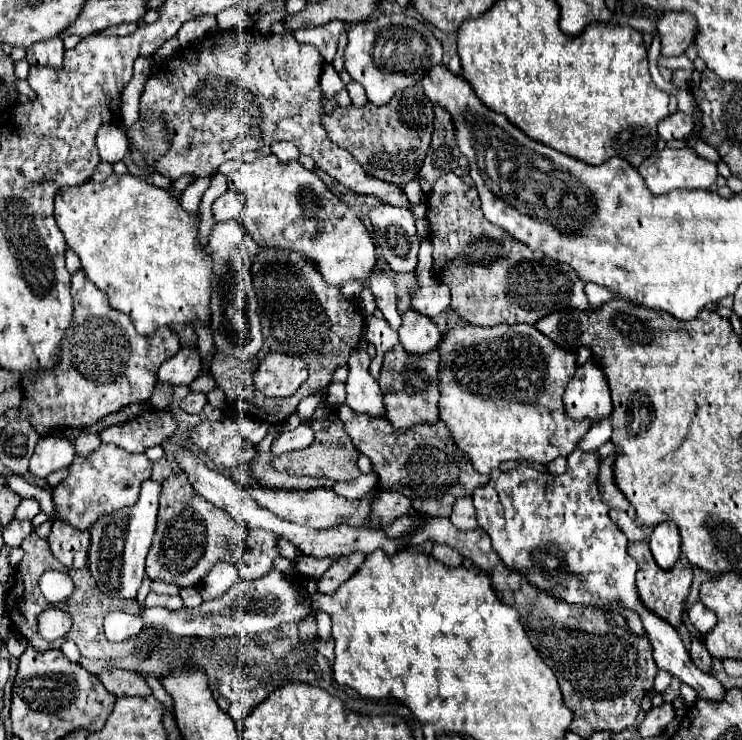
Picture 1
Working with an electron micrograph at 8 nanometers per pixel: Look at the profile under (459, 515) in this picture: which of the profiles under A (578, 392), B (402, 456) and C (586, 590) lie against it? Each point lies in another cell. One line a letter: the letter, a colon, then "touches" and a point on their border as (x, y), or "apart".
A: apart
B: touches (455, 502)
C: touches (474, 511)

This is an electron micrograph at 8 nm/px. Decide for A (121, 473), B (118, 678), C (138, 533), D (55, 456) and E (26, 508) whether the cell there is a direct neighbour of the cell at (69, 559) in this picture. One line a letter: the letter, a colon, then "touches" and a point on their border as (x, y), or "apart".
A: touches (70, 525)
B: apart
C: touches (88, 549)
D: apart
E: apart

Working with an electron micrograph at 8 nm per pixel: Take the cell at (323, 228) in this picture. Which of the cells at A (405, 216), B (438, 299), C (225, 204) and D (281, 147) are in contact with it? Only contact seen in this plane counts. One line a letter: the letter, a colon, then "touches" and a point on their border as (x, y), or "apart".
A: touches (374, 245)
B: apart
C: touches (244, 200)
D: touches (282, 161)

